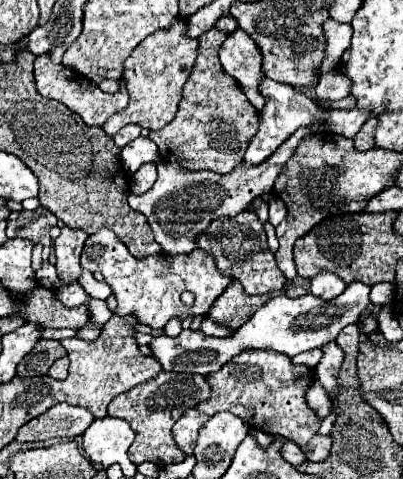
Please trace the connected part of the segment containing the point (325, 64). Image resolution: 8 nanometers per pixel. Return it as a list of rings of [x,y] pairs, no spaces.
[[[327,19],[321,27],[323,27],[323,35],[327,39],[327,47],[325,47],[325,55],[323,55],[319,73],[329,73],[331,69],[335,69],[339,65],[343,51],[349,47],[353,27],[351,27],[351,23],[339,23],[333,19]]]

